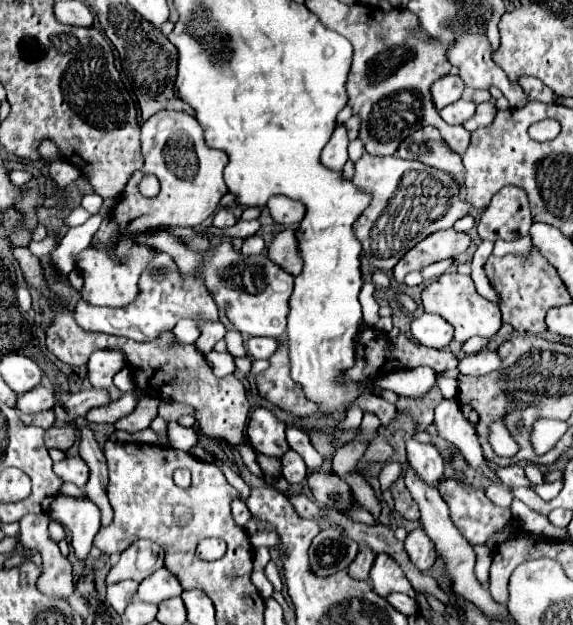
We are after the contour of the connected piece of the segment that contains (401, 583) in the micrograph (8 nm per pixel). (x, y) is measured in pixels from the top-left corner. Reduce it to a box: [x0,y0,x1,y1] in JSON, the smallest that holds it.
[371,553,417,597]

